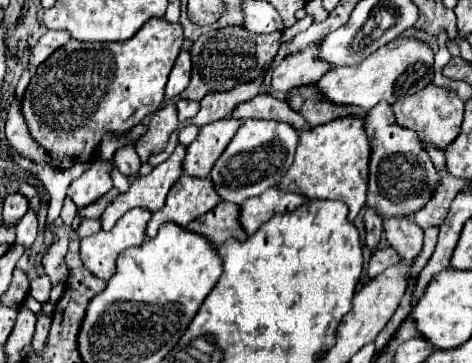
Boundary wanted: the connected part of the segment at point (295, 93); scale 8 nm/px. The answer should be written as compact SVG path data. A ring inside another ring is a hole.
M317 84L291 88L285 100L295 112L299 112L307 120L309 126L319 126L319 124L325 124L325 122L331 122L335 118L349 116L349 114L363 114L359 106L339 106L335 102L329 102L321 94Z

